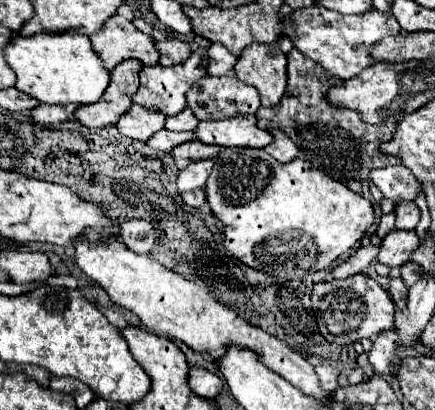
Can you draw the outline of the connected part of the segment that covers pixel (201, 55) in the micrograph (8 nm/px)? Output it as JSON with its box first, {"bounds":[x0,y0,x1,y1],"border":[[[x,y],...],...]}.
{"bounds":[132,46,208,116],"border":[[[194,46],[190,58],[176,64],[176,66],[170,66],[170,68],[164,68],[160,64],[144,66],[138,74],[140,76],[140,88],[132,96],[132,102],[140,104],[148,110],[162,112],[166,116],[176,116],[178,112],[182,112],[186,108],[186,92],[190,90],[192,82],[196,82],[198,78],[202,78],[206,74],[206,66],[208,66],[208,52],[206,52],[206,48],[200,48],[200,46]]]}

